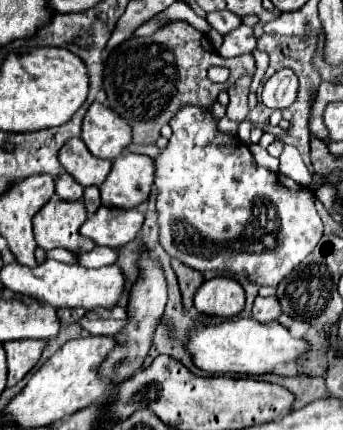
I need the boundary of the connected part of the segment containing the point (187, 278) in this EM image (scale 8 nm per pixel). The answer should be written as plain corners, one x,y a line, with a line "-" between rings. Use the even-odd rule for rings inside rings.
172,260
172,268
178,276
178,284
180,284
180,290
182,290
182,298
184,298
184,308
190,310
194,304
192,304
192,298
198,290
198,286
204,282
204,276
202,272
178,262
178,260

